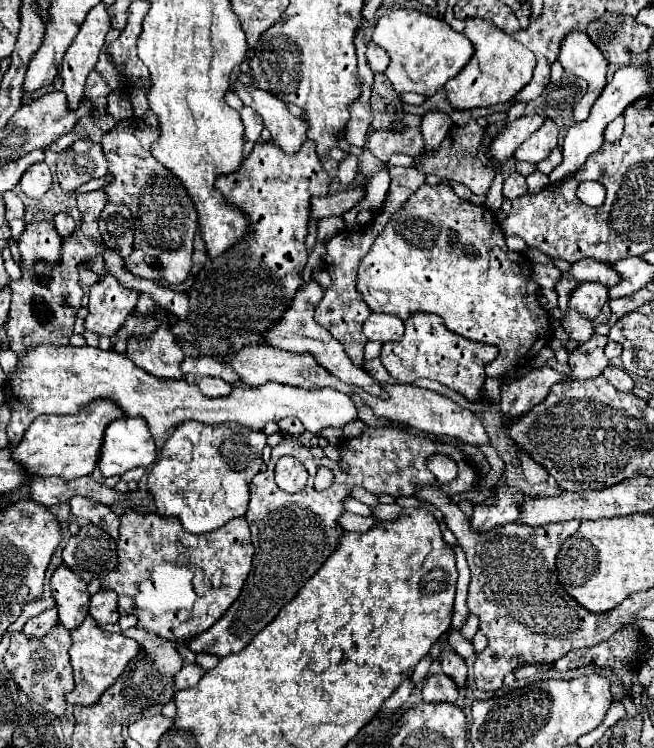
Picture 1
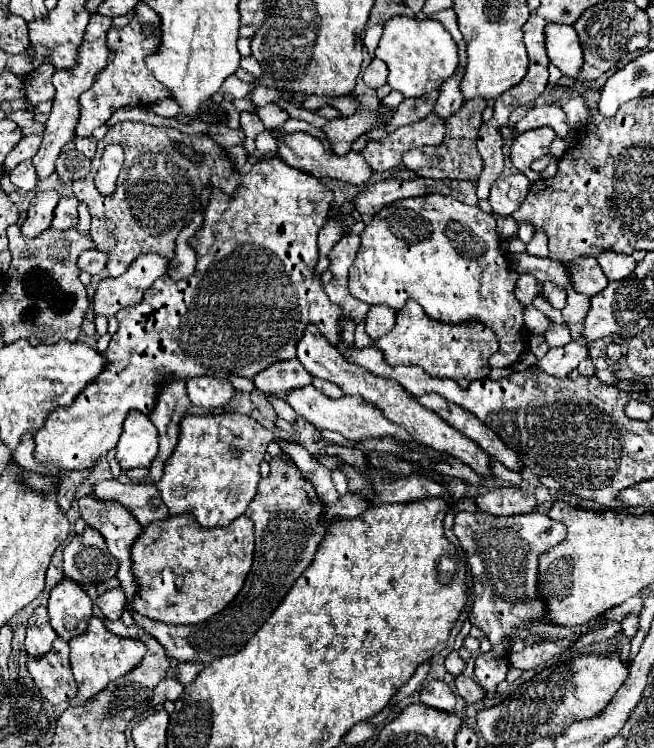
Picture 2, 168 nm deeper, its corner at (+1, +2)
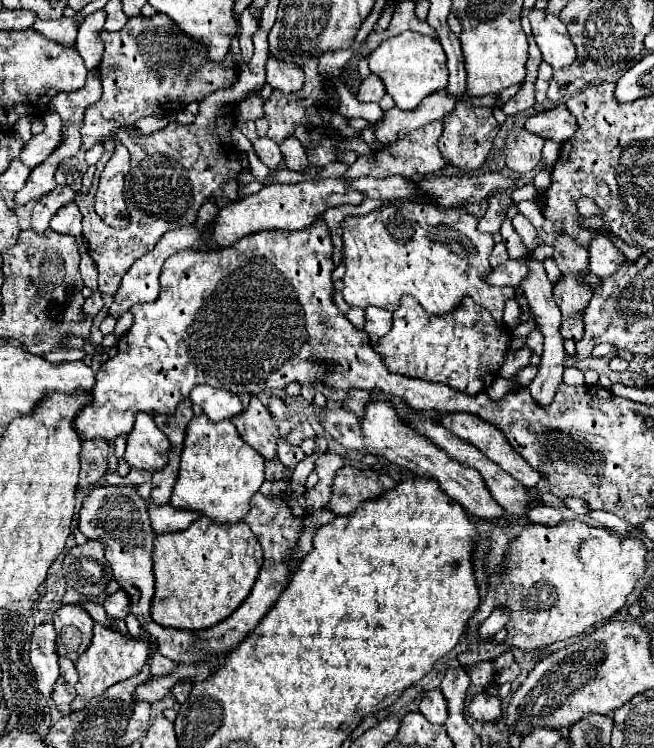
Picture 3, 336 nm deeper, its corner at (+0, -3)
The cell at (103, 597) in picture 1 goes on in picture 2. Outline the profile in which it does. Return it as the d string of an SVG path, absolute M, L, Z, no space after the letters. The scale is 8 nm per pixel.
M110 589L96 599L96 605L102 609L106 619L118 621L126 609L126 595L122 589Z

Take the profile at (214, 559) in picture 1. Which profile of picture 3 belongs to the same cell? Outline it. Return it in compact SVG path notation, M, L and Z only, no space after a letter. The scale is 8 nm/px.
M201 516L183 532L155 536L153 564L153 620L177 630L205 630L225 620L241 606L261 570L263 552L245 522L229 526Z

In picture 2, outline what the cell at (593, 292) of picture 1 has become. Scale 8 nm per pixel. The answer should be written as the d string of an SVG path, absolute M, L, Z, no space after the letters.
M580 257L580 261L572 261L572 265L568 267L572 269L572 281L576 281L578 293L594 297L596 293L606 289L608 279L594 257Z

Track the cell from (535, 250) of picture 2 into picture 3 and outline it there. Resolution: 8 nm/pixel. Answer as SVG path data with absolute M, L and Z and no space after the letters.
M527 200L527 202L519 202L517 208L519 208L519 212L521 212L523 216L527 216L527 218L533 222L533 226L535 226L537 230L543 228L545 218L543 218L543 214L541 214L541 210L539 210L539 206L537 206L535 202L531 202L531 200Z

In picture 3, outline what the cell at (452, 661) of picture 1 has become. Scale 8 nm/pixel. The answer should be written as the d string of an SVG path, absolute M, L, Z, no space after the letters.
M479 692L469 704L469 714L479 722L497 722L503 716L501 700L497 696L487 696L485 692Z

